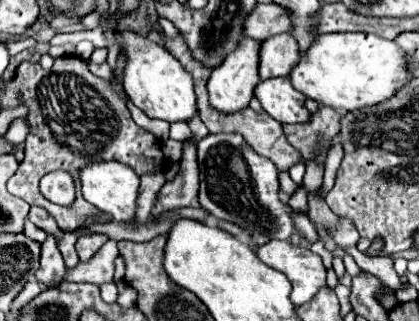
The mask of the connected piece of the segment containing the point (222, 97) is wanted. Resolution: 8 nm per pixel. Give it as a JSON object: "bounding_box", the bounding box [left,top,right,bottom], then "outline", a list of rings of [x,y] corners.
{"bounding_box":[206,37,260,115],"outline":[[[244,37],[242,45],[230,57],[226,57],[226,61],[218,69],[212,71],[212,75],[206,83],[210,107],[216,109],[218,113],[226,113],[226,115],[246,109],[250,99],[254,97],[252,91],[258,81],[260,81],[260,77],[258,77],[258,41]]]}

